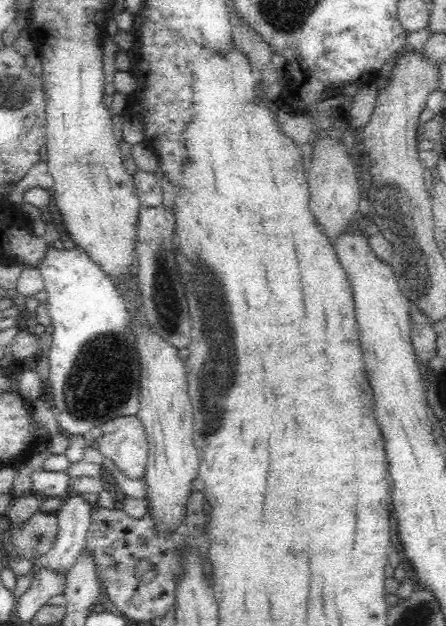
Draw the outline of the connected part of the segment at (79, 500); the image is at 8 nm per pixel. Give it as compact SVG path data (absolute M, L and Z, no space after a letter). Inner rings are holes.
M81 493L68 494L56 512L58 533L53 546L44 555L35 557L36 568L45 567L68 574L77 562L86 541L86 532L91 522L93 505L87 503Z

